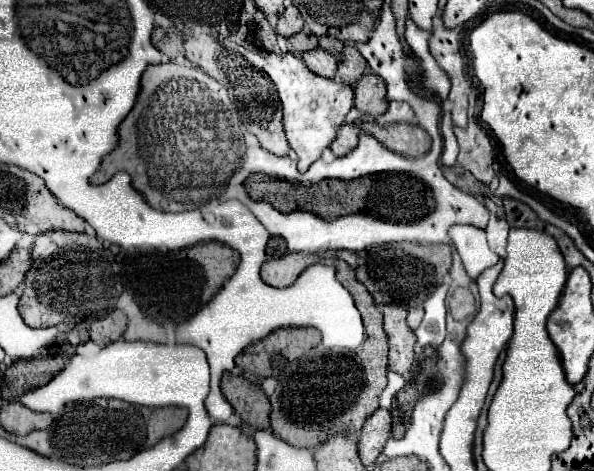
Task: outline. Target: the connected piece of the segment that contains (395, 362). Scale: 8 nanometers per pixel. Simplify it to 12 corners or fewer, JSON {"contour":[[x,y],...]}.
{"contour":[[383,307],[389,371],[407,373],[415,361],[415,335],[407,309]]}

